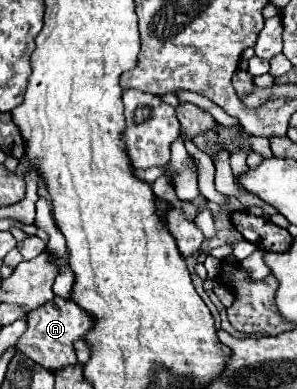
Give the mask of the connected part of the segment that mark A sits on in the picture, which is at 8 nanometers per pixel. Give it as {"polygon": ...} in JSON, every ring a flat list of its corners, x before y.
{"polygon":[[57,296,57,298,53,298,53,302,47,302,41,308,29,312,27,322,29,322,29,328,17,342,17,348,25,356,35,360,39,366,57,372,57,370,65,368,67,364,77,364,77,354,75,354,73,344,75,344,75,340,81,340,93,328,95,318,89,312,85,312,83,308,79,308,75,300]]}

